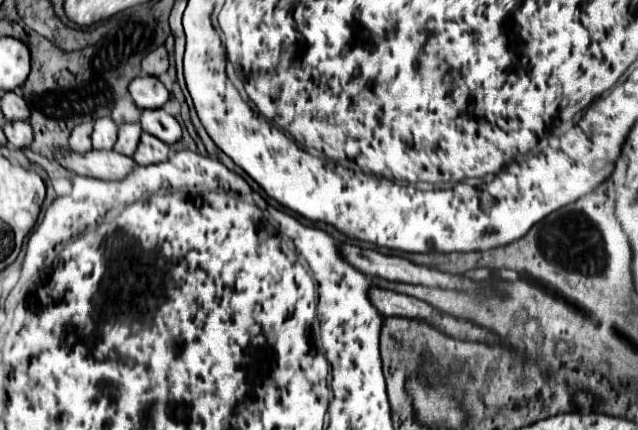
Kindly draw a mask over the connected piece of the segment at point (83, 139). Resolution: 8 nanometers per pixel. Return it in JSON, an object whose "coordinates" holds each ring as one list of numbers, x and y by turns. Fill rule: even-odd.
{"coordinates":[[86,121,75,126,69,137,69,147,71,147,71,149,77,149,77,151,89,151,89,149,92,149,92,132,92,121]]}

